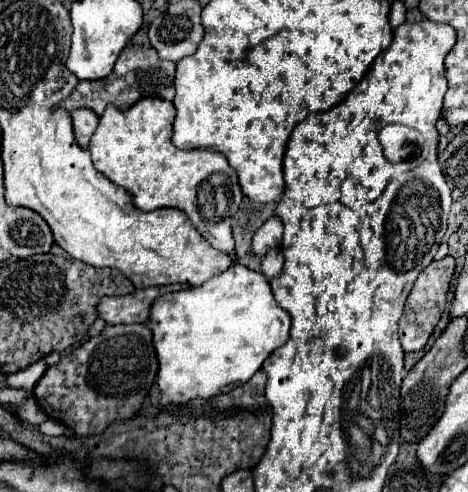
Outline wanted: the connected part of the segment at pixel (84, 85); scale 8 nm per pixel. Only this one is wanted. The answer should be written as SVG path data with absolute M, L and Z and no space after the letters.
M130 43L120 53L120 57L108 77L98 79L98 81L80 81L74 87L72 95L68 99L64 99L64 103L60 103L60 107L64 107L66 111L88 107L96 115L102 115L106 105L110 105L110 103L118 109L128 109L138 99L144 99L144 97L160 97L160 99L172 101L174 99L174 73L176 73L176 65L172 61L162 61L150 45Z

